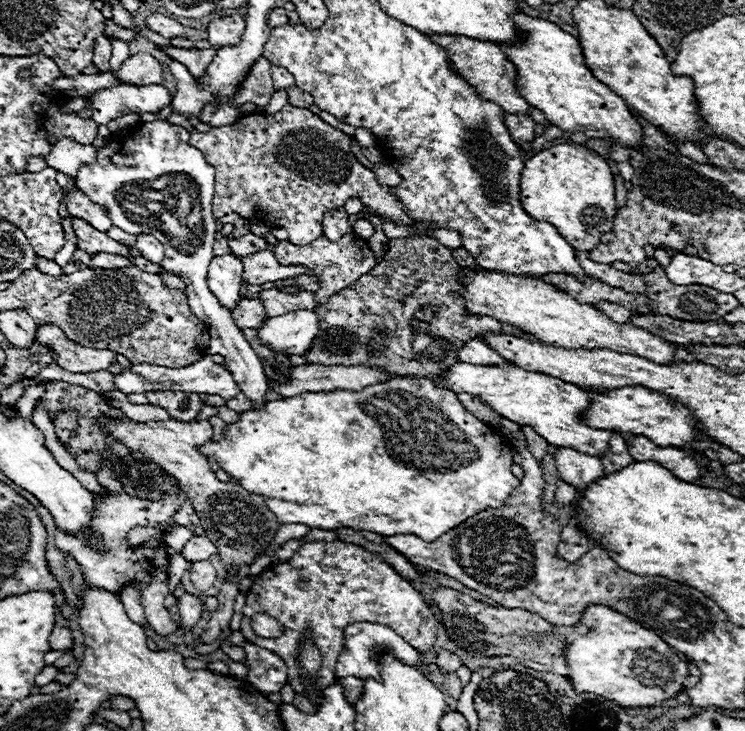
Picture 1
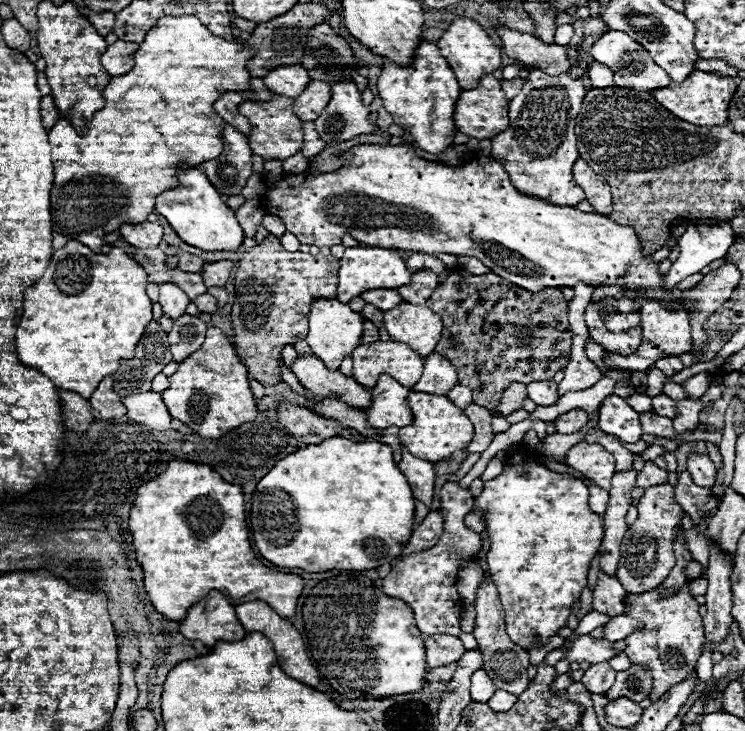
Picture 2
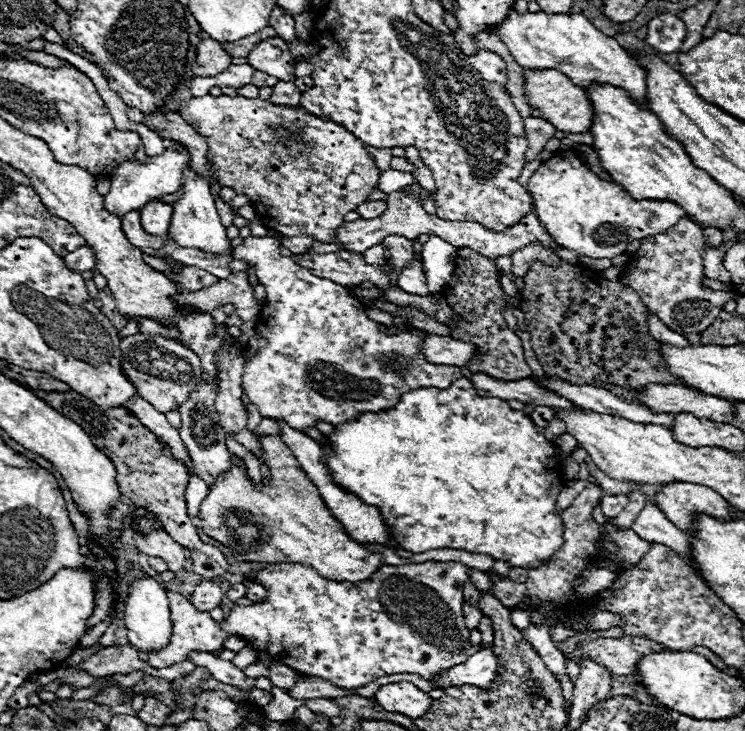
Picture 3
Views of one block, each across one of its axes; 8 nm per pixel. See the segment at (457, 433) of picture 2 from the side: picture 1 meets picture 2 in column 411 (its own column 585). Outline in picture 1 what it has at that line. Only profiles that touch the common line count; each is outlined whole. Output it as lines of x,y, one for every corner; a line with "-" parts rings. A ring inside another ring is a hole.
456,362
452,364
438,380
434,382
440,388
450,388
454,392
466,392
478,396
486,406
496,408
496,412
520,426
530,426
536,434
540,434
548,444
554,446
572,446
586,454
598,456
608,448
610,430
596,430
578,420
582,410
588,408
590,398
586,390
564,382
560,378
552,378
540,372
528,372
514,364
498,364
498,366
478,366

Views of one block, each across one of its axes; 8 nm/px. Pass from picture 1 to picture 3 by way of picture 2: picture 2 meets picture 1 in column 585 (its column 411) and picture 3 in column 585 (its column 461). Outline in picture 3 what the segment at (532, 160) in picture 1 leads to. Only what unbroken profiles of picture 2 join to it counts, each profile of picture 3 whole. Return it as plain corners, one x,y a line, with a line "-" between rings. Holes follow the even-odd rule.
560,150
550,160
544,160
542,166
530,176
528,192
534,198
534,212
544,224
546,232
552,240
568,250
574,250
588,258
616,258
626,252
626,246
632,240
642,240
648,236
656,236
672,228
680,218
686,218
686,212
678,204
670,204
668,200
634,200
622,186
616,182
606,182
590,172
574,150

